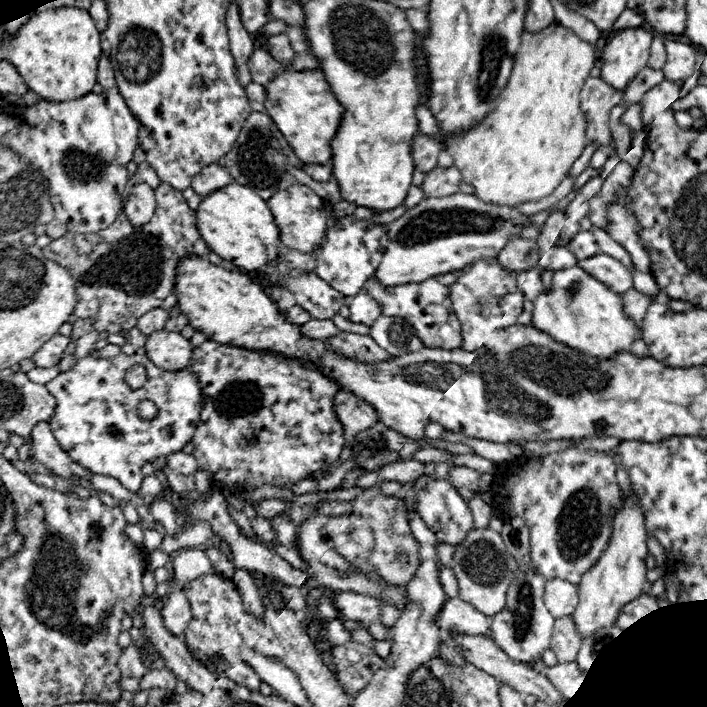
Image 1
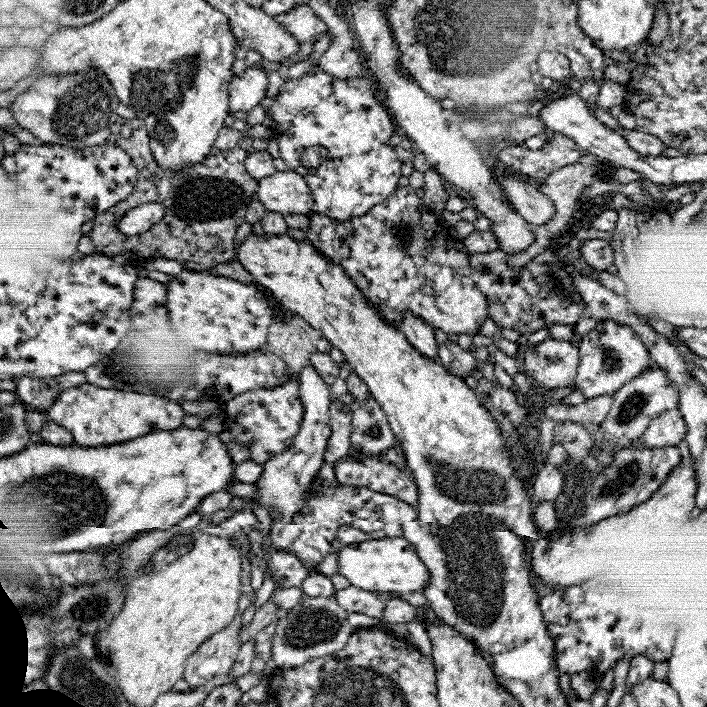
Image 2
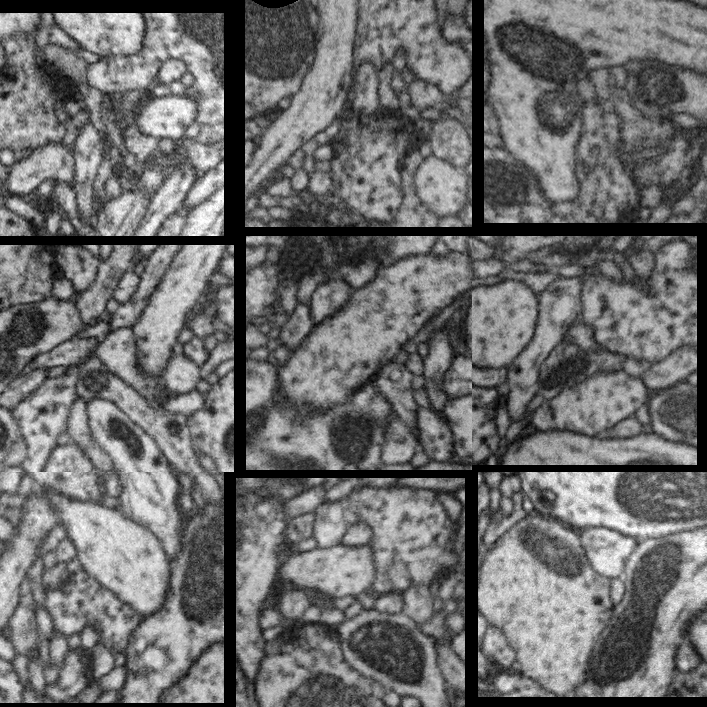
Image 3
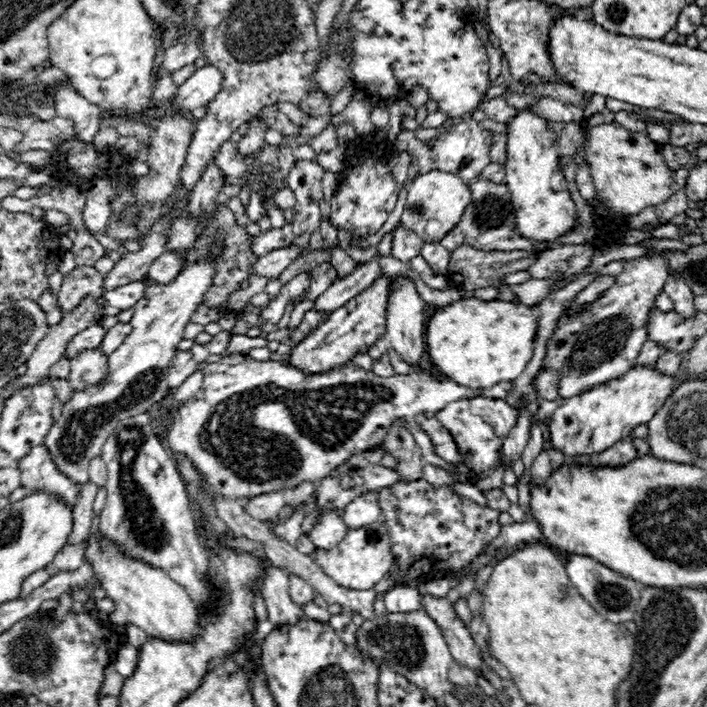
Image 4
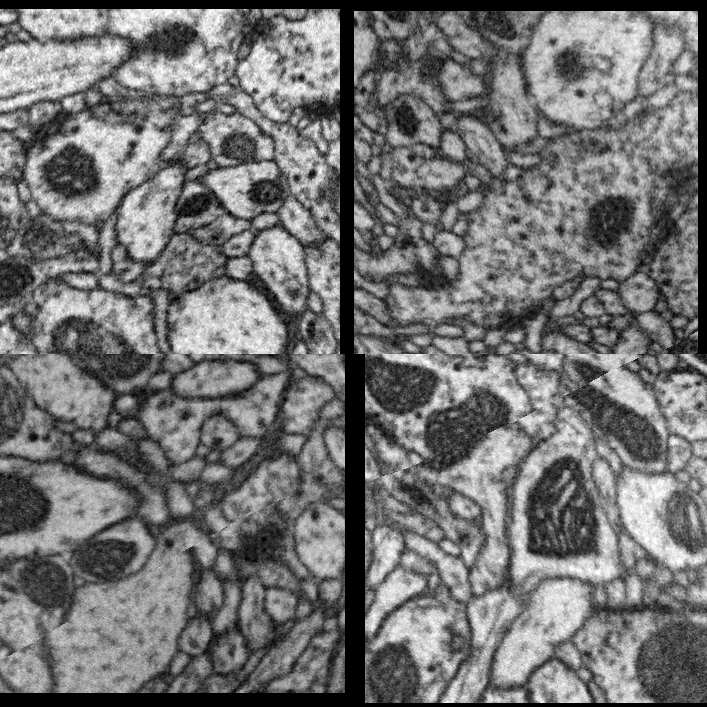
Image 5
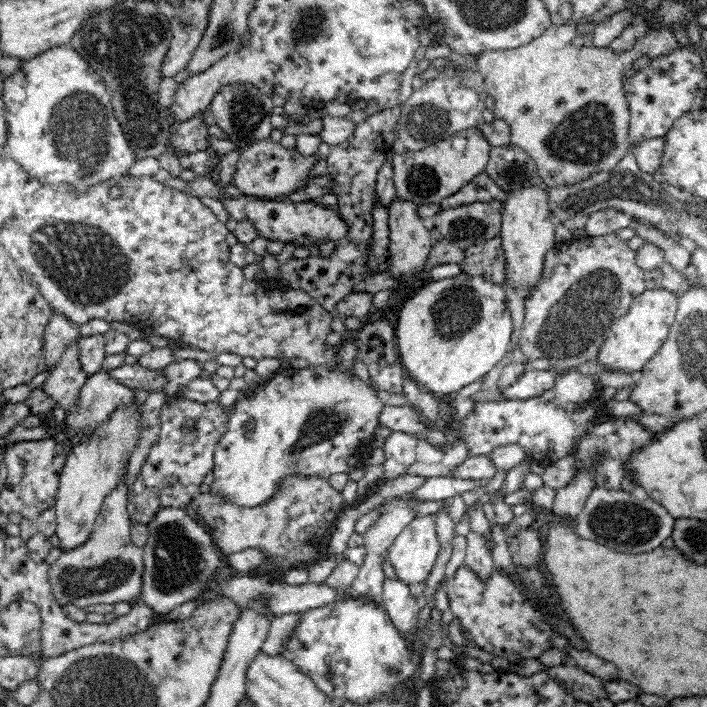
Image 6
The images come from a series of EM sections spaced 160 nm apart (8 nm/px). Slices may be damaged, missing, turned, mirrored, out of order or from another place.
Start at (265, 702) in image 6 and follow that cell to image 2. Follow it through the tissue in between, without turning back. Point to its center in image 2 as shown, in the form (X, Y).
(564, 558)

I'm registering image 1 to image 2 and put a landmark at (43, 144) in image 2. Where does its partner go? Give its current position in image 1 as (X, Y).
(40, 148)

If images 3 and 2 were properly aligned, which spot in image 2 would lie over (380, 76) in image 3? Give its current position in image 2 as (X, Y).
(326, 86)

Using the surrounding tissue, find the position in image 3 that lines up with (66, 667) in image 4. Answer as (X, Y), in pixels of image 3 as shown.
(68, 666)

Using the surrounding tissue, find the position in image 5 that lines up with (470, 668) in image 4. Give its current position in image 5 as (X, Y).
(214, 665)

